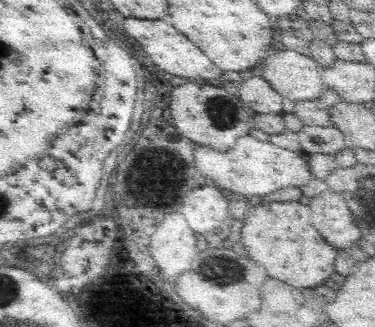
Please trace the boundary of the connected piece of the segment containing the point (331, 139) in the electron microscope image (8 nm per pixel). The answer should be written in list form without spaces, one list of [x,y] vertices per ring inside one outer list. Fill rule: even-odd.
[[[305,125],[297,132],[302,153],[305,155],[323,153],[337,154],[346,149],[344,135],[335,126]]]

